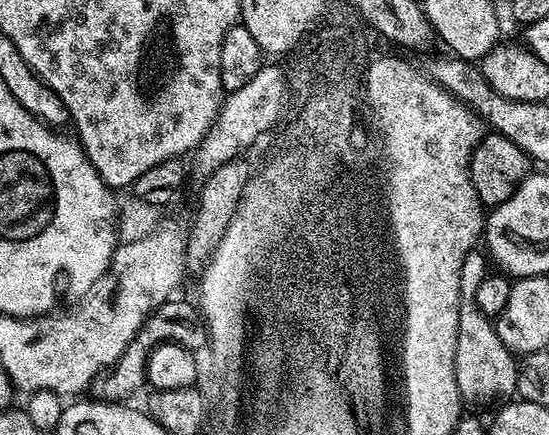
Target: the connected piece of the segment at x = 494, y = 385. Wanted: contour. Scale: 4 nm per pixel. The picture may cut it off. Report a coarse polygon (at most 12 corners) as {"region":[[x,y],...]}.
{"region":[[474,248],[459,274],[455,380],[484,406],[518,387],[515,355],[477,304],[488,275]]}

